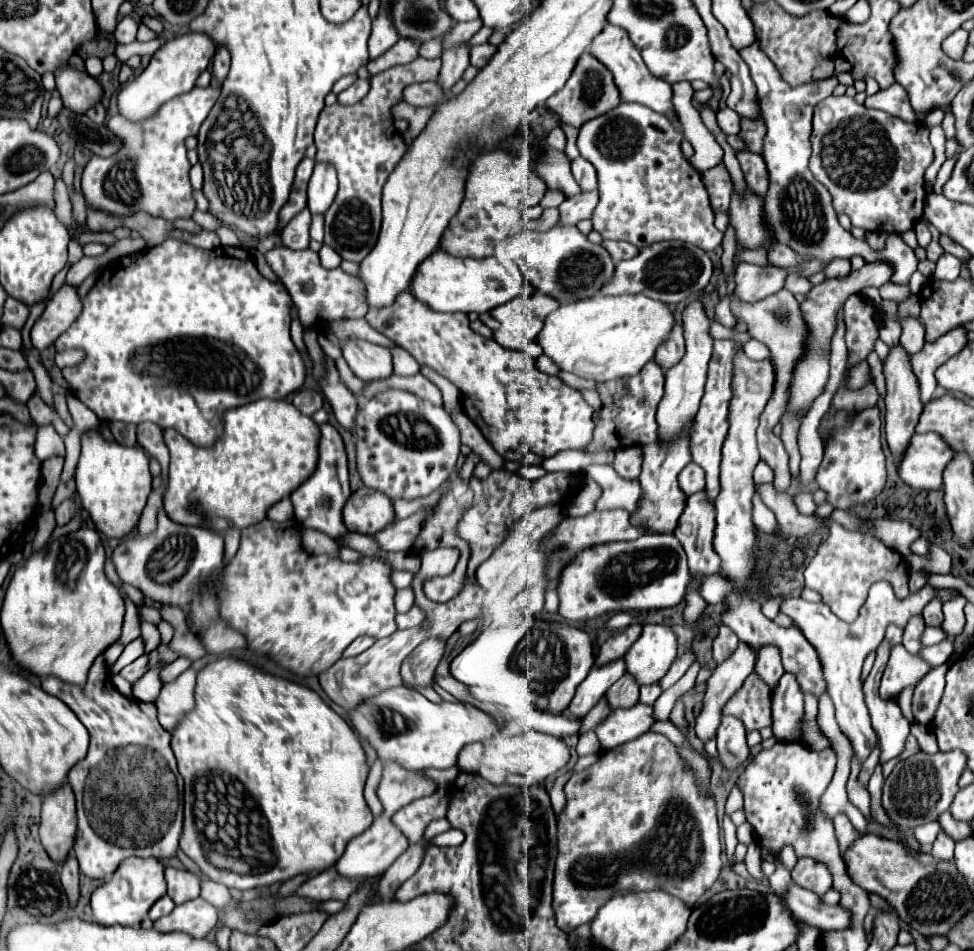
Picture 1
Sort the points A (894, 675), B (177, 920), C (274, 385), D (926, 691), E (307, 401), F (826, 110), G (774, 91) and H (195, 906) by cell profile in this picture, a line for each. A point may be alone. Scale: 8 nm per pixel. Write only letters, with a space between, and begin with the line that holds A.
A
B H
C
D
E
F
G

